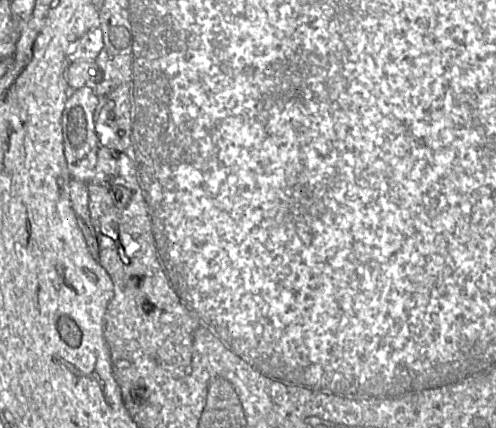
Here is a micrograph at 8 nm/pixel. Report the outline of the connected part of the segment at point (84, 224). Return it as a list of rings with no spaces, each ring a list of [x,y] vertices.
[[[72,178],[70,181],[70,199],[88,248],[91,254],[98,258],[99,243],[89,210],[88,184]]]

